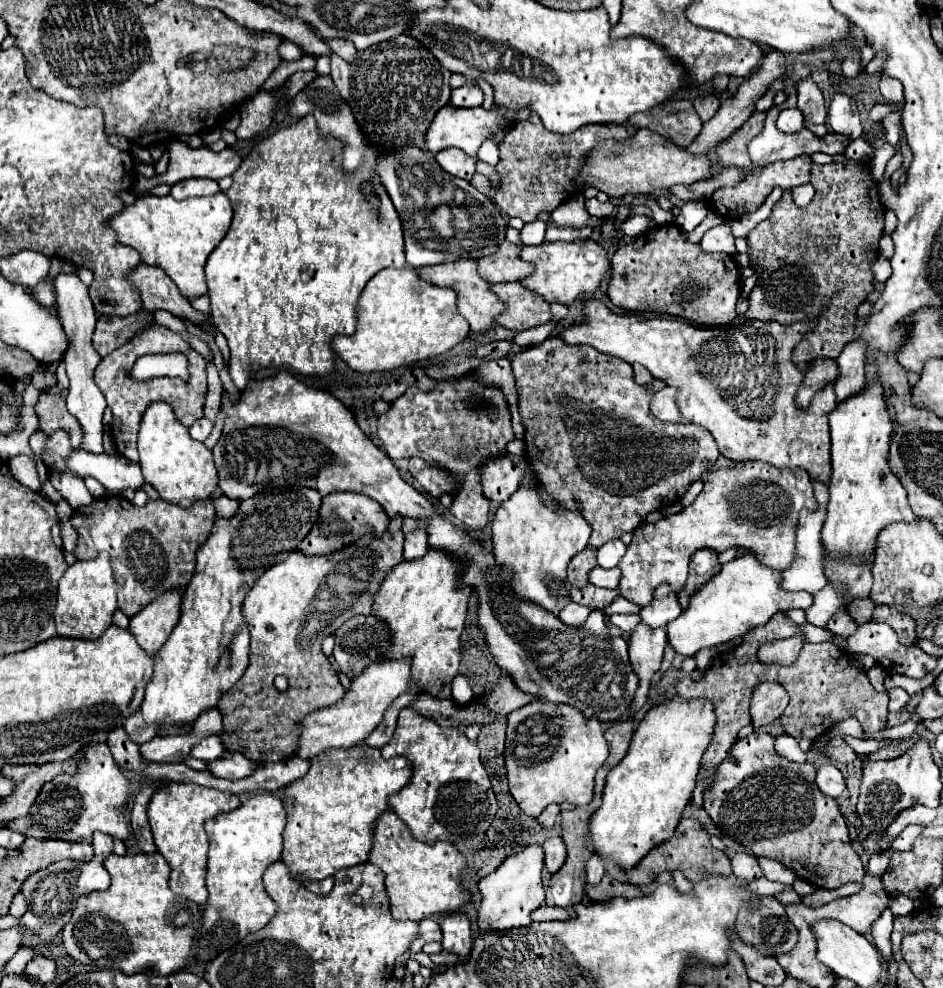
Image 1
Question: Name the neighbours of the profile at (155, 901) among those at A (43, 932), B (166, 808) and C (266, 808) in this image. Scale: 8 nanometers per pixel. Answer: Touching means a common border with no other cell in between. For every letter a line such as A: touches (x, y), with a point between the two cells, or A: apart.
A: touches (91, 892)
B: touches (168, 882)
C: touches (193, 942)

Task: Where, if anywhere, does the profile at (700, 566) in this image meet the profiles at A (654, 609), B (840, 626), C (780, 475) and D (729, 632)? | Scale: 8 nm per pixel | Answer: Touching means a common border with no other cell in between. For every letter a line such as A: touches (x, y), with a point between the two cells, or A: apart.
A: touches (678, 602)
B: apart
C: touches (689, 562)
D: touches (700, 587)

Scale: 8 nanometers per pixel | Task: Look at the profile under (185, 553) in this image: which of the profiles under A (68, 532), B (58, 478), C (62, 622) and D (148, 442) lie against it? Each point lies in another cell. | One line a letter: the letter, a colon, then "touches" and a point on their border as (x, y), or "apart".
A: touches (77, 533)
B: touches (85, 506)
C: touches (112, 572)
D: touches (181, 506)

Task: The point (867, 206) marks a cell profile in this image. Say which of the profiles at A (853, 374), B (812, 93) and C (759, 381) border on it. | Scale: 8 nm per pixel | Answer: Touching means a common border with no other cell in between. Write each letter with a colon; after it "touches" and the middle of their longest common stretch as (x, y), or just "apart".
A: touches (844, 347)
B: apart
C: touches (788, 323)

